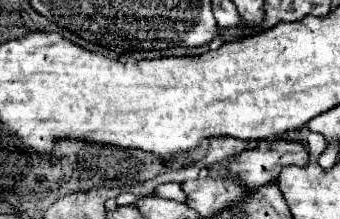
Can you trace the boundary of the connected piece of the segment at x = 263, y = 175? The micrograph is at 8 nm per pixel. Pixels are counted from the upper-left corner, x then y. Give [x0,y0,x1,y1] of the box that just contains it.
[230,140,308,188]

